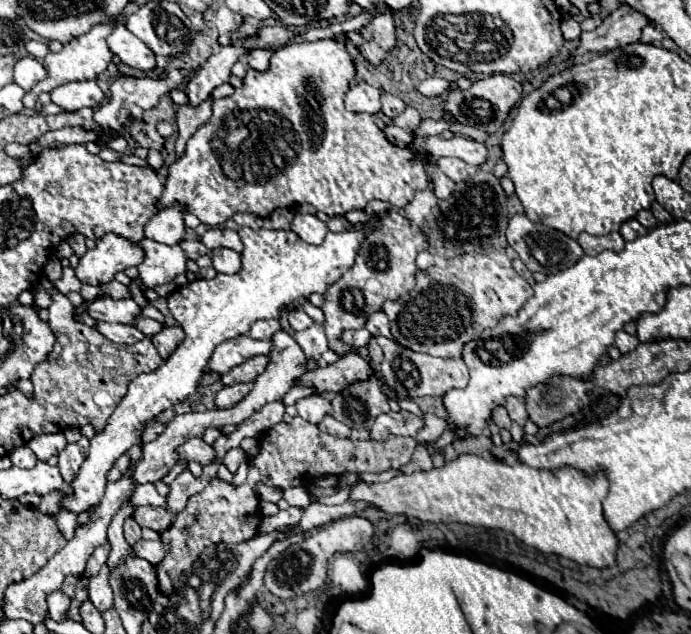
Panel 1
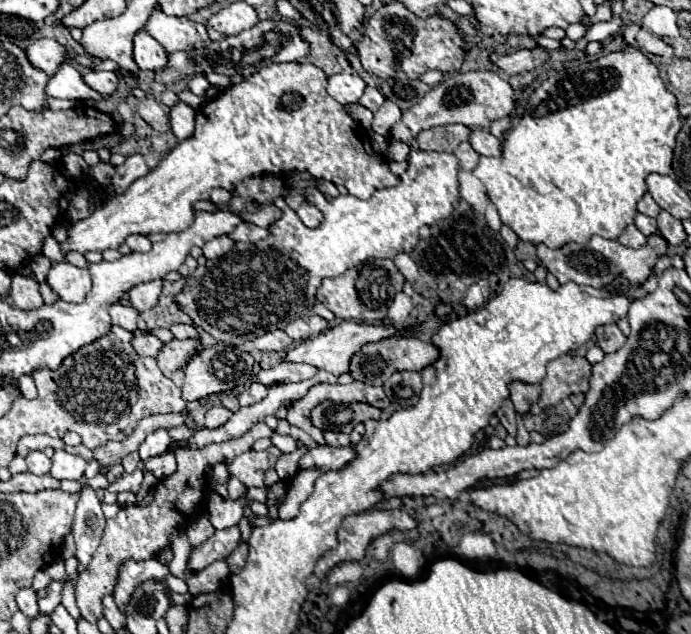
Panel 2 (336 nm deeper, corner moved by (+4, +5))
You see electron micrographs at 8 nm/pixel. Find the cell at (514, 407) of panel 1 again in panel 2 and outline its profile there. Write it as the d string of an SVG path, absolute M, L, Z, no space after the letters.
M510 382L510 400L514 402L516 412L526 414L530 404L534 404L540 398L540 384L526 384L526 382Z

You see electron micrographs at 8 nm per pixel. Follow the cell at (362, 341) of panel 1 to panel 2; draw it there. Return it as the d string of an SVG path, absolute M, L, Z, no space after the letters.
M282 362L276 364L268 370L260 370L256 374L258 382L266 388L270 388L272 384L290 384L290 382L300 382L306 378L312 378L316 374L314 366L304 366L304 364L296 364L296 362Z

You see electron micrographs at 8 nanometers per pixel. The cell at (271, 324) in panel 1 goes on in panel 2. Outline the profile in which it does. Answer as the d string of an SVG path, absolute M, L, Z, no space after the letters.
M272 330L272 332L266 332L264 336L258 336L256 340L245 342L244 349L247 352L254 350L286 350L292 344L294 344L294 340L284 330Z

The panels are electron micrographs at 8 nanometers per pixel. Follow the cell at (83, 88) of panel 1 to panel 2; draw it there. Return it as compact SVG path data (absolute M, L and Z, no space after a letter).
M86 72L84 82L100 94L112 94L118 88L118 76L114 72Z

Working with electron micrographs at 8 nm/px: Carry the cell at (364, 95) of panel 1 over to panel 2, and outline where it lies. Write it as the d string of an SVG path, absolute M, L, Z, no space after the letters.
M332 74L328 78L328 94L340 104L354 104L360 100L366 84L354 74Z

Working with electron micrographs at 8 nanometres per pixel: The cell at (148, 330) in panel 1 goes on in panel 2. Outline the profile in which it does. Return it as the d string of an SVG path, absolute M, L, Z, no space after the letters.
M174 324L170 330L172 330L172 334L174 334L176 338L194 338L194 340L200 340L200 334L198 334L198 330L196 330L194 326Z

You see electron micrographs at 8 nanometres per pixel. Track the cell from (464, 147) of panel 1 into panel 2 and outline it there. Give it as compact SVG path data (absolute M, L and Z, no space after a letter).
M478 128L472 130L470 144L482 156L498 156L502 152L500 140L496 136L492 136L490 132L486 132L486 130L478 130Z

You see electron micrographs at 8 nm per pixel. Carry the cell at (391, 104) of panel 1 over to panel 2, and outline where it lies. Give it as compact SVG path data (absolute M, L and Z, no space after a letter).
M366 86L364 94L362 94L362 98L360 98L360 104L362 104L362 106L366 106L368 110L376 112L376 110L382 106L382 102L384 102L384 100L386 100L386 98L382 96L382 92L380 92L378 88L370 88L370 86Z

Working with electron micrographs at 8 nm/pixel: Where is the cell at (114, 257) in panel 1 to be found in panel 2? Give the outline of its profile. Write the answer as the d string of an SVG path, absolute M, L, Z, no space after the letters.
M68 262L52 264L46 282L52 292L66 302L82 302L92 288L90 272L86 268L76 268Z

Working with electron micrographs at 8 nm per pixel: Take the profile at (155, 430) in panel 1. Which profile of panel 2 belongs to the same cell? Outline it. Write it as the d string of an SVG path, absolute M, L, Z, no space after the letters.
M156 430L152 432L150 436L146 436L146 440L140 444L140 458L146 460L146 458L152 458L152 456L160 456L168 450L170 446L170 436L166 430Z

